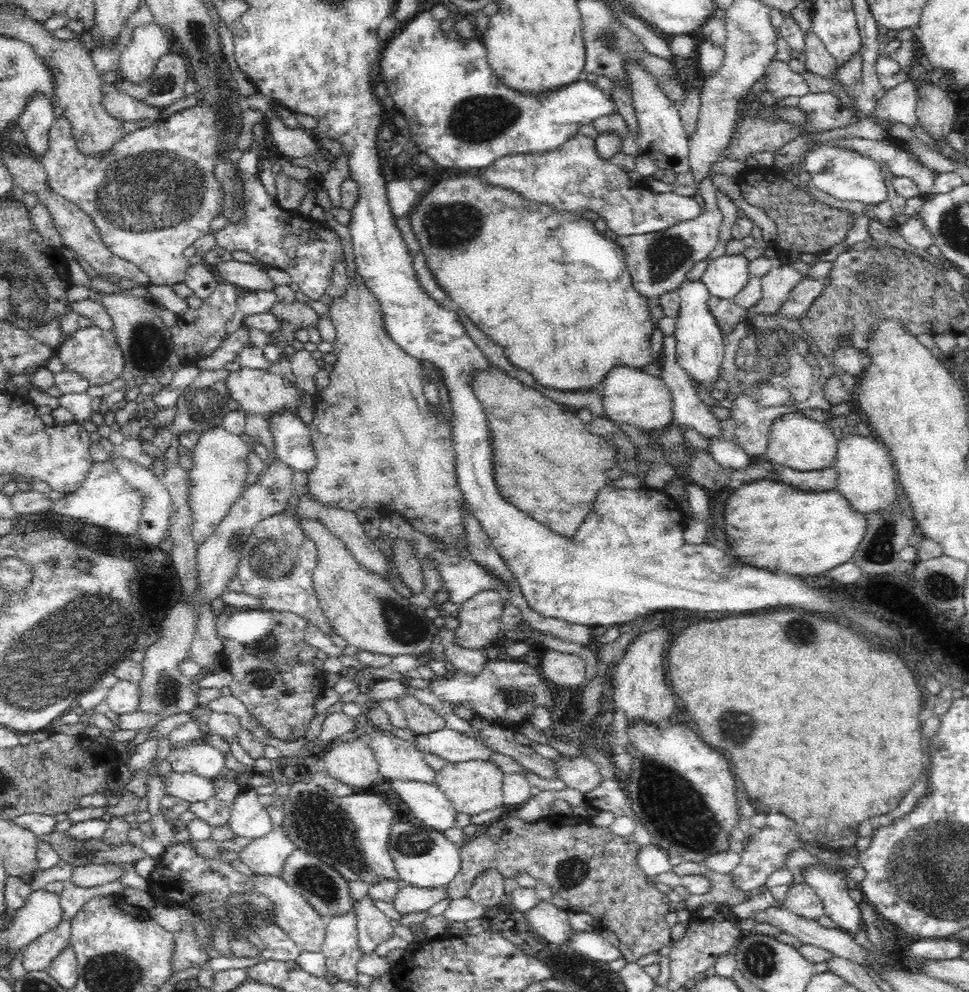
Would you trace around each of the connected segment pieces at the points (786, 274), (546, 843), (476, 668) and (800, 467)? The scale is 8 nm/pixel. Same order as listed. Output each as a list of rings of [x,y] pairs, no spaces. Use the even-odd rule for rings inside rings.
[[[780,264],[774,267],[762,280],[762,298],[748,309],[748,314],[776,315],[784,304],[790,291],[803,280],[804,277],[793,264]]]
[[[554,814],[536,822],[525,822],[516,816],[500,816],[496,821],[491,821],[480,836],[460,845],[461,868],[454,880],[446,886],[447,898],[466,898],[474,879],[484,870],[497,870],[506,878],[516,877],[518,872],[527,872],[540,885],[548,886],[555,894],[559,893],[562,899],[567,900],[569,911],[590,914],[594,929],[610,930],[617,934],[620,952],[627,962],[636,962],[641,956],[657,953],[672,941],[671,925],[665,919],[669,906],[663,902],[664,895],[646,882],[647,874],[637,863],[637,852],[641,845],[636,842],[636,837],[633,834],[616,836],[610,827],[602,828],[590,821],[572,824],[570,820],[572,818],[560,818],[560,814]],[[505,827],[509,828],[509,833],[502,832]]]
[[[442,626],[438,630],[437,637],[444,646],[446,660],[451,662],[458,670],[467,672],[471,676],[478,676],[489,663],[488,658],[484,656],[481,650],[462,648],[457,642],[458,636],[455,630],[449,630],[446,626]]]
[[[790,412],[774,419],[764,456],[768,462],[790,467],[797,471],[820,470],[832,467],[835,463],[838,441],[827,423],[810,420],[798,412]]]

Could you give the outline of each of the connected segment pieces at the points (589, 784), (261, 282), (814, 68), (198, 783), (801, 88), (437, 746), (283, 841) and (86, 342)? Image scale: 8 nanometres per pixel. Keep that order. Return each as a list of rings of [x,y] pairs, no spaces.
[[[560,756],[560,760],[553,762],[556,767],[557,778],[568,788],[575,788],[582,793],[594,790],[603,779],[592,760],[578,756]]]
[[[228,260],[211,267],[219,283],[234,284],[243,290],[273,291],[274,282],[268,277],[268,272],[250,263],[238,260]]]
[[[810,29],[809,32],[804,32],[804,42],[807,70],[814,74],[820,74],[828,80],[832,78],[838,72],[839,66],[834,56],[824,46],[822,39]]]
[[[170,773],[162,778],[166,795],[177,796],[188,802],[204,802],[214,796],[214,781],[196,774]]]
[[[777,59],[772,60],[768,64],[768,68],[764,70],[764,74],[768,76],[766,90],[770,91],[777,100],[808,94],[808,84],[802,75],[792,72],[786,62]]]
[[[447,727],[430,734],[415,735],[413,742],[423,754],[436,754],[447,763],[489,761],[493,754],[486,742]]]
[[[281,826],[272,829],[266,836],[250,841],[250,844],[236,854],[250,870],[260,875],[281,876],[282,867],[290,853],[296,848]]]
[[[96,324],[79,328],[56,348],[56,356],[64,363],[65,370],[84,375],[94,386],[104,386],[119,378],[125,368],[125,360],[115,334],[112,330],[104,331]]]

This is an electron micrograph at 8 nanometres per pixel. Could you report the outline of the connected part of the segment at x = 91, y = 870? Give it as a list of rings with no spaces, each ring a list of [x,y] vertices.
[[[89,864],[73,868],[70,881],[82,888],[92,888],[107,882],[118,881],[118,878],[126,874],[127,865],[117,864]]]

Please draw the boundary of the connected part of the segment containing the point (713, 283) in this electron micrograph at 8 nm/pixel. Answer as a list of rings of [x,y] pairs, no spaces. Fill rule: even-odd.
[[[742,253],[734,255],[723,255],[709,261],[709,266],[700,280],[708,287],[710,296],[721,299],[734,298],[749,281],[750,272],[748,270],[749,260]]]

